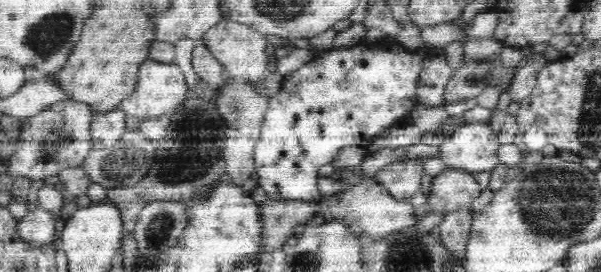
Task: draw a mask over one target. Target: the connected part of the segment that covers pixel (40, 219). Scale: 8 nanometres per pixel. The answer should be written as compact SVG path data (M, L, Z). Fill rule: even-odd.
M41 207L36 208L20 219L19 230L25 241L39 246L54 246L57 242L57 229L53 216Z

